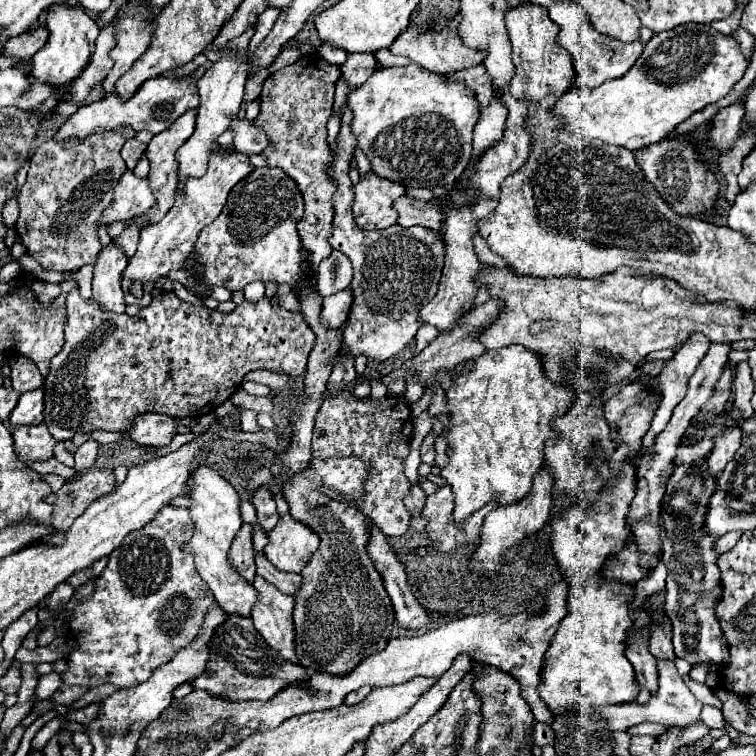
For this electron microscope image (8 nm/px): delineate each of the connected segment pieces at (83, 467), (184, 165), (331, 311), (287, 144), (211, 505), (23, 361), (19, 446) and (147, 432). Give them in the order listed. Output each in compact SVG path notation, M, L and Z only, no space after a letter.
M88 440L88 442L82 444L82 446L76 450L76 454L74 454L74 458L76 458L74 470L76 470L76 472L86 472L88 468L92 468L92 466L96 464L96 456L98 456L98 444L92 442L92 440Z
M250 26L244 36L236 38L236 42L232 42L232 46L228 46L228 50L222 50L222 58L206 70L206 74L198 80L198 94L200 94L200 106L198 106L198 118L196 118L196 130L194 134L184 142L184 146L178 150L176 154L176 162L178 162L178 192L184 194L184 184L188 178L200 178L206 168L208 168L208 158L212 154L212 148L216 144L216 138L226 132L232 124L232 120L238 114L238 108L242 104L242 96L244 96L244 84L246 84L246 66L238 60L232 58L232 52L238 52L238 56L244 56L248 40L254 34L254 26Z
M340 290L332 296L324 298L324 308L320 314L320 324L324 328L340 328L348 318L348 306L352 306L352 290Z
M318 54L302 56L292 66L286 66L268 76L260 94L260 114L254 122L254 126L266 132L270 142L268 148L264 148L262 152L262 156L266 158L266 166L282 168L302 192L304 218L298 222L298 234L302 238L302 244L308 246L312 272L316 272L320 260L324 260L332 252L328 236L332 236L332 194L336 192L336 182L330 176L334 156L326 142L326 124L332 116L334 84L338 78L338 66L328 64Z
M200 466L192 476L190 486L192 486L192 492L188 496L192 498L190 514L192 514L192 520L194 520L194 536L188 542L188 546L184 546L184 550L188 550L194 556L196 570L200 572L202 580L214 592L214 598L218 600L220 608L228 616L232 616L232 614L250 616L252 606L256 604L258 592L254 590L254 584L244 580L238 574L238 570L232 566L232 562L228 560L232 540L242 526L242 518L240 518L240 510L238 510L240 496L230 486L230 482L226 482L210 466Z
M16 354L10 358L10 364L12 364L12 376L10 376L12 388L16 388L20 394L42 386L42 374L30 358Z
M44 424L38 426L18 426L12 432L14 448L18 458L24 462L44 462L54 456L54 446L58 440L48 432Z
M144 414L134 422L128 434L138 444L162 448L168 446L178 434L178 422L164 414Z

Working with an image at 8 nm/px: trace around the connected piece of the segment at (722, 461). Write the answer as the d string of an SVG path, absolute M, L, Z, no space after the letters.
M736 424L730 426L722 436L716 438L714 450L708 456L708 472L710 474L718 476L724 470L724 466L734 458L736 450L740 448L740 438L742 438L742 432Z

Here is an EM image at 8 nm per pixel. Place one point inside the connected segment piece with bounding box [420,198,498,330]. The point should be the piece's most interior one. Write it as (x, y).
(458, 286)

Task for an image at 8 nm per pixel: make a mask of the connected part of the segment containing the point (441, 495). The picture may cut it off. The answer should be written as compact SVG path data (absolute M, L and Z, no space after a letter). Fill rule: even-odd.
M448 484L438 488L436 494L426 498L426 506L422 510L422 516L428 520L426 532L430 538L430 550L446 554L462 548L472 548L474 544L480 542L480 528L484 516L494 508L496 504L484 506L482 510L472 514L464 526L456 526L452 520L454 510L452 488Z

